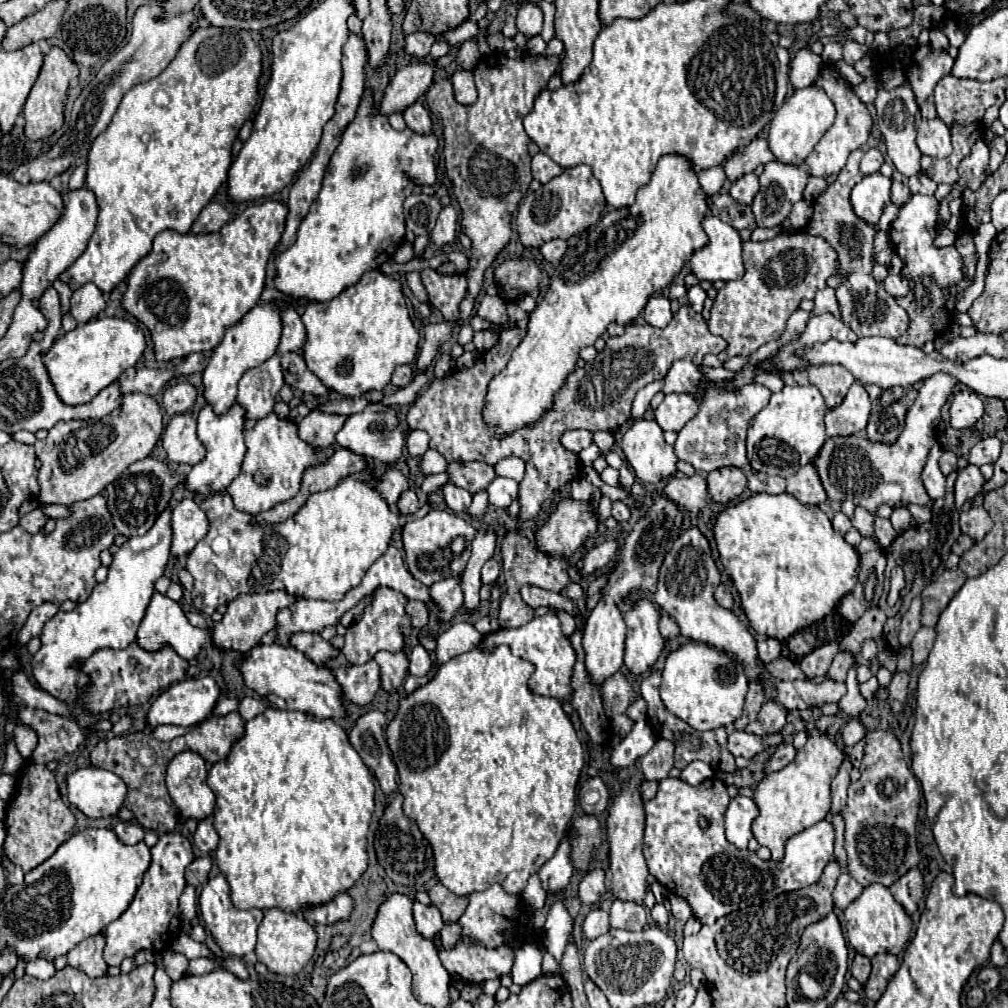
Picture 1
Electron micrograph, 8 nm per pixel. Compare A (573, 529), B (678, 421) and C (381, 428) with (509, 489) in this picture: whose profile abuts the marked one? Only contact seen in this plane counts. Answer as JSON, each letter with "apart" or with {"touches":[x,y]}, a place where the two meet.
{"A":"apart","B":"apart","C":"apart"}

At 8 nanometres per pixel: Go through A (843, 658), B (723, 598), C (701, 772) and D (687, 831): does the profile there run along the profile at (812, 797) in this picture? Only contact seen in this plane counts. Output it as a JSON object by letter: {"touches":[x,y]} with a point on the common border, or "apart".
{"A":"apart","B":"apart","C":"apart","D":{"touches":[796,834]}}

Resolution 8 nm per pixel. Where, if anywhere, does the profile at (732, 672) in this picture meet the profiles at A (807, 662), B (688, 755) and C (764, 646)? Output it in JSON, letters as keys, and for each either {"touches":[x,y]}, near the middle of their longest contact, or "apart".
{"A":"apart","B":{"touches":[678,716]},"C":"apart"}

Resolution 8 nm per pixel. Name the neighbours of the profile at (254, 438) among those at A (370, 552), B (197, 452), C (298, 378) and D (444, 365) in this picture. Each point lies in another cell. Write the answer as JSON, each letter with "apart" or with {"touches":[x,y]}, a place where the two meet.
{"A":{"touches":[236,507]},"B":"apart","C":"apart","D":"apart"}

